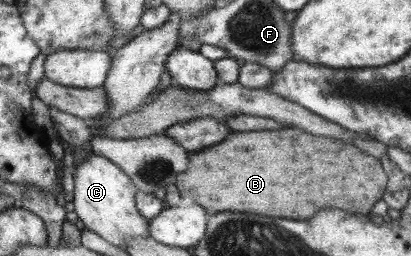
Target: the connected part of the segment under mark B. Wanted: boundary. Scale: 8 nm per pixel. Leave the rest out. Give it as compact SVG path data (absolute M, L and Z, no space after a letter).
M295 128L232 133L225 142L209 150L191 153L189 159L189 168L177 176L175 185L181 198L190 197L199 202L209 214L233 210L281 216L279 206L285 206L285 198L291 200L287 208L295 216L309 214L311 218L313 212L325 206L353 214L369 214L388 186L388 174L377 158L361 152L353 144L313 136Z

